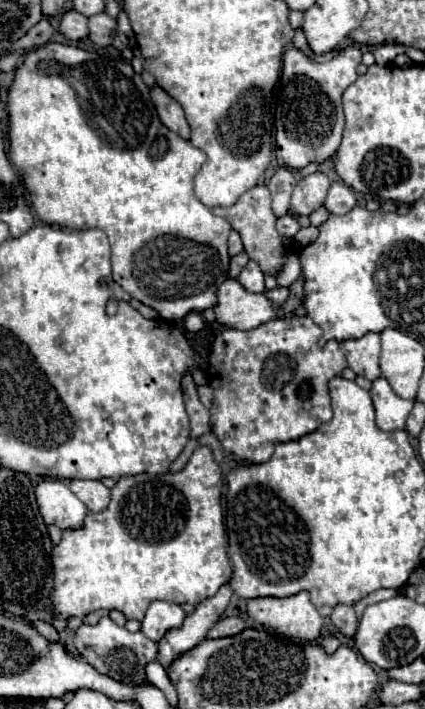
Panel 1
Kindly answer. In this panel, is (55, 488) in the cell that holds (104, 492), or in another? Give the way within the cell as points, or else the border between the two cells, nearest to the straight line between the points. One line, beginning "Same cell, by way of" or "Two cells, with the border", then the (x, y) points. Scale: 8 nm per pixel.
Two cells, with the border (65, 480), (68, 487), (74, 492), (74, 495), (89, 510)

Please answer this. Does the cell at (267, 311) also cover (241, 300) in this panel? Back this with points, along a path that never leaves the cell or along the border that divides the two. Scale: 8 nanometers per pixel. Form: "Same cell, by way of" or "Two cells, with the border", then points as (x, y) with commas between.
Same cell, by way of (256, 306)

